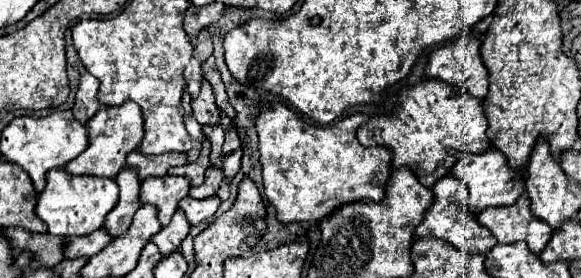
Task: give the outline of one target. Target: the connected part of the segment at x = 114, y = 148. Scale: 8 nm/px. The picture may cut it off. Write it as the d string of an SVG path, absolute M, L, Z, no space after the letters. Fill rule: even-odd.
M127 101L121 107L101 107L95 117L91 117L87 123L87 133L89 133L89 147L69 161L65 165L65 171L71 175L97 175L97 177L115 177L123 165L127 153L137 149L143 137L143 115L141 107L133 101Z

